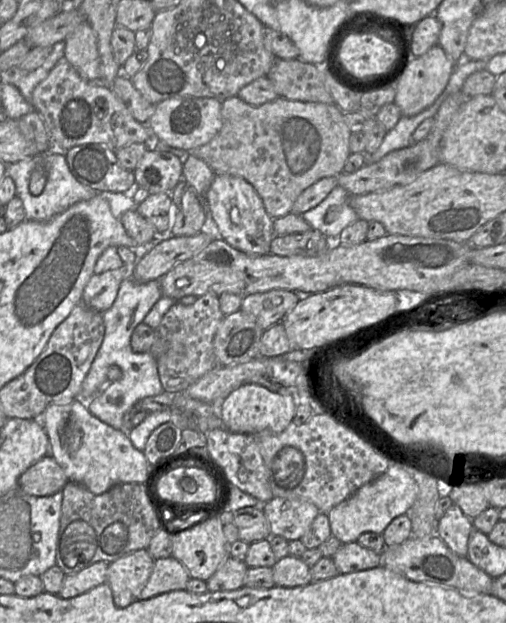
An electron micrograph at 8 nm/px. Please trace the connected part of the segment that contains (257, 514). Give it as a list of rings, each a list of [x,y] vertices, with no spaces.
[[[250,506],[233,511],[234,524],[238,528],[239,539],[252,544],[267,539],[270,533],[269,523],[261,506]]]

